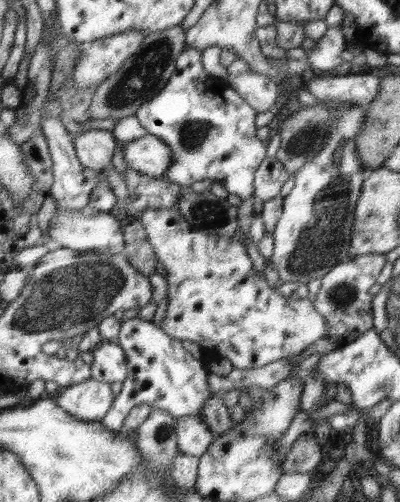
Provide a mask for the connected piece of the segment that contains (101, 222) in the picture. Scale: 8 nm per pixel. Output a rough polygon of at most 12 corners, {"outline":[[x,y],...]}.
{"outline":[[88,204],[55,211],[49,236],[73,251],[122,253],[124,231]]}

